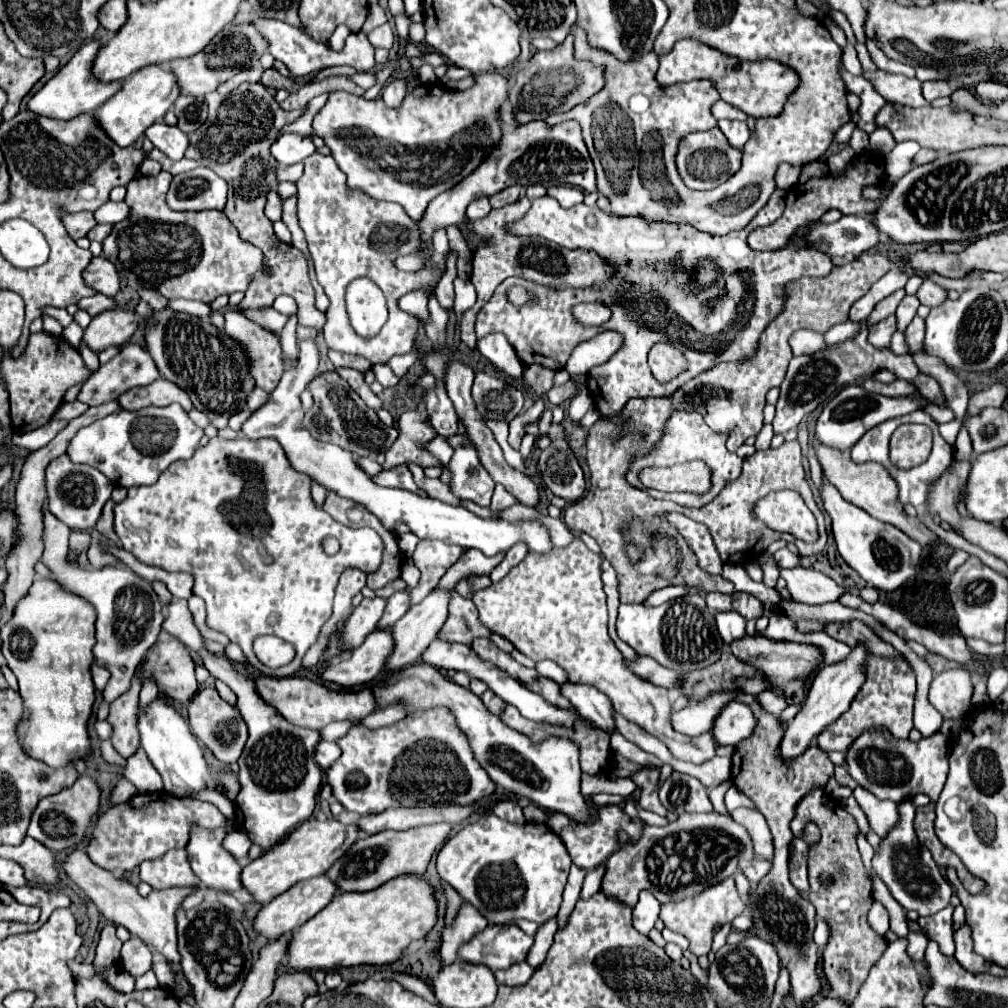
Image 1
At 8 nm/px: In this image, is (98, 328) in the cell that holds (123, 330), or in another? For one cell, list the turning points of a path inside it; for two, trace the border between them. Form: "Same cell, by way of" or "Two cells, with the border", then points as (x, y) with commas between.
Same cell, by way of (111, 327)

